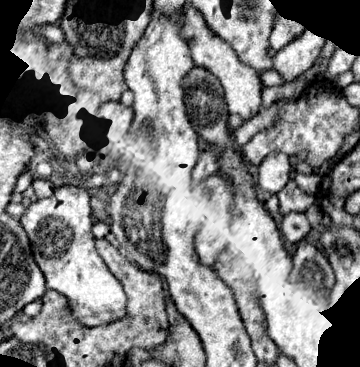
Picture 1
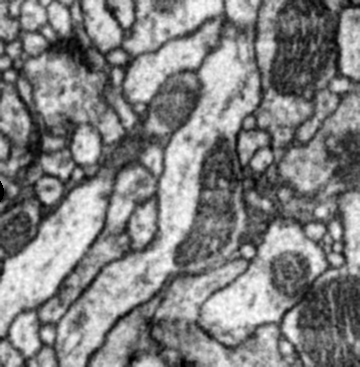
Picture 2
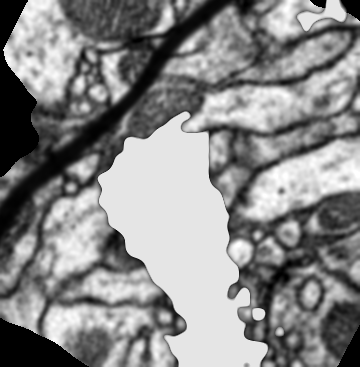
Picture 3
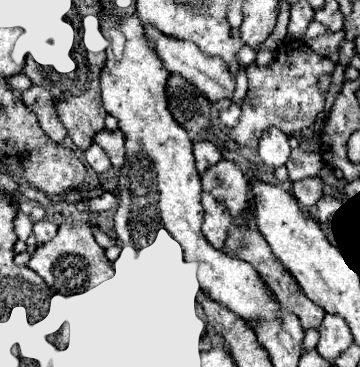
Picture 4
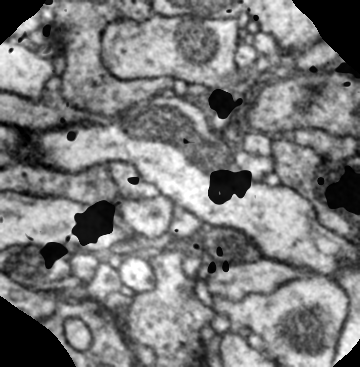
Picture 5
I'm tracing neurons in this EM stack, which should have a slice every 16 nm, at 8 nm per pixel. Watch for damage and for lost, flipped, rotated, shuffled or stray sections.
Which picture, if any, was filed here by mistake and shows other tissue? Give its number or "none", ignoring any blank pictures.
none

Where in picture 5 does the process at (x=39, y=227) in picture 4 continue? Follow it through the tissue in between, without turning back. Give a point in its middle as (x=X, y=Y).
(x=245, y=55)

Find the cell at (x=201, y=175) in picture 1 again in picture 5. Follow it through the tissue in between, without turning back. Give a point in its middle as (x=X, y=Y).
(x=182, y=223)

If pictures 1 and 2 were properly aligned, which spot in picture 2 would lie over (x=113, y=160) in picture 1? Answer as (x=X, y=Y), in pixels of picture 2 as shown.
(x=259, y=184)

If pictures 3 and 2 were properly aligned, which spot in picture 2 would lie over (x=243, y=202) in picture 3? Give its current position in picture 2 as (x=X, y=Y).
(x=104, y=195)

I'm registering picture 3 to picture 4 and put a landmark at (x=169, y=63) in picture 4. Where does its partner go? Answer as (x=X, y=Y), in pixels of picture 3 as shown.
(x=100, y=273)

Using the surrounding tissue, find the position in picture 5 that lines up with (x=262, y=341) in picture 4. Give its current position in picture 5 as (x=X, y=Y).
(x=12, y=127)

